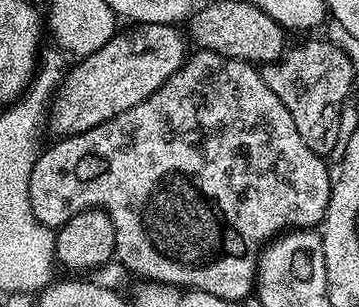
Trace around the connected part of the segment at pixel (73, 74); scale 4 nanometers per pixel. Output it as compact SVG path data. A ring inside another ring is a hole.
M173 24L126 26L123 32L122 29L115 31L114 37L104 46L100 46L100 50L81 57L75 63L78 65L75 68L73 65L69 69L57 89L56 95L48 105L49 131L54 131L53 135L58 138L87 132L92 130L92 126L100 126L100 122L108 122L108 118L116 118L116 114L124 114L124 110L132 110L132 106L144 102L144 98L148 98L156 90L160 90L160 86L164 86L164 82L168 82L168 78L172 78L172 74L176 74L176 70L180 70L180 66L188 55L187 37L183 33L182 37L177 32L178 30Z

